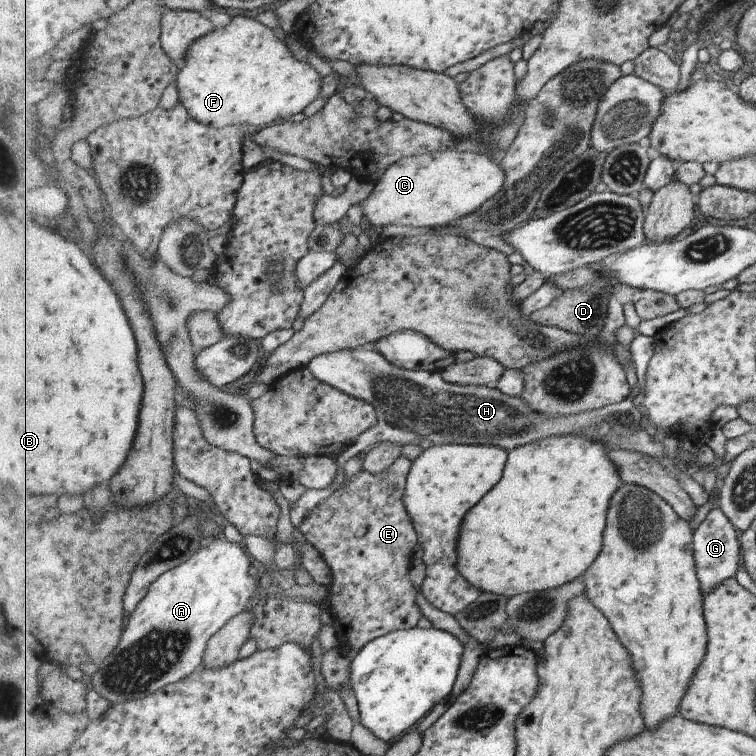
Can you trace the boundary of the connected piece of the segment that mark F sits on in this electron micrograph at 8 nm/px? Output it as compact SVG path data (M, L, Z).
M237 15L223 28L197 40L184 59L184 66L175 76L178 102L187 108L187 114L205 126L267 126L269 122L283 120L299 114L313 100L322 95L324 78L308 62L301 62L285 44L283 35L261 24L255 18Z

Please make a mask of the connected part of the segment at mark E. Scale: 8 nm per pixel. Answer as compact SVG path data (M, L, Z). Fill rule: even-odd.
M401 455L387 470L380 474L367 472L367 470L361 468L354 477L352 476L345 480L343 488L337 490L337 492L334 492L327 499L317 505L297 526L298 530L307 540L307 543L321 552L325 562L329 564L329 568L331 568L331 572L333 572L333 584L331 584L329 589L329 598L327 603L333 611L333 626L337 638L339 639L339 642L345 644L345 646L348 646L351 649L350 653L352 655L356 655L366 646L367 643L385 636L390 632L417 628L419 621L423 618L421 610L419 610L419 606L417 606L417 594L419 594L421 588L413 586L413 582L411 582L411 578L409 578L411 564L413 564L413 548L415 548L417 543L419 543L418 532L415 530L414 520L411 518L410 512L407 510L406 501L403 500L403 496L406 495L406 484L411 472L412 464L412 460L409 460L407 456Z

